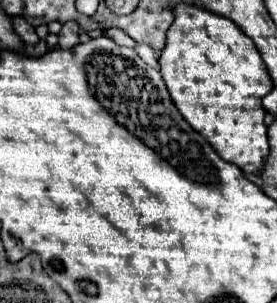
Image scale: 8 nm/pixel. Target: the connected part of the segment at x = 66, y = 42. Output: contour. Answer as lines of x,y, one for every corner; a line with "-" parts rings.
69,21
69,23
63,23
61,31
59,31
59,47
73,47
79,43
79,23
75,21

